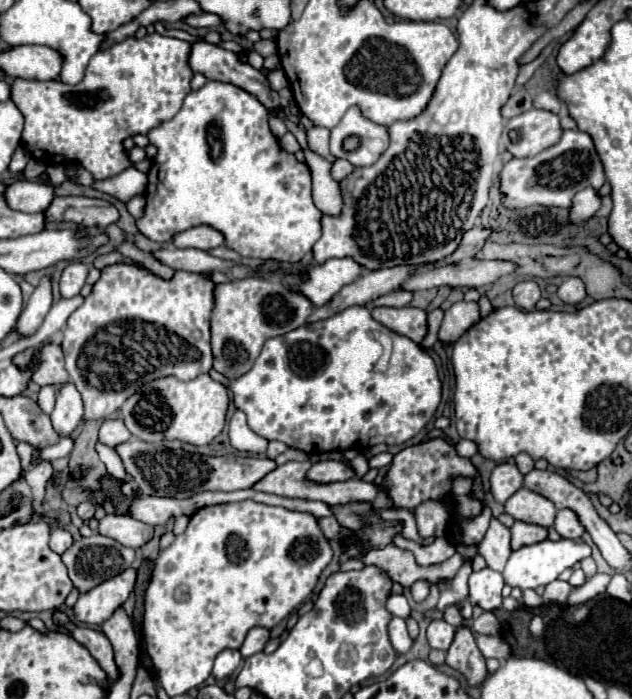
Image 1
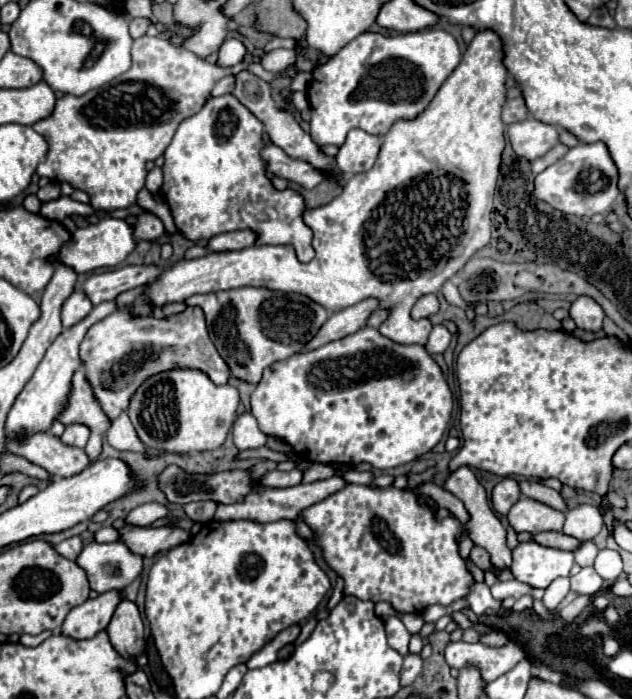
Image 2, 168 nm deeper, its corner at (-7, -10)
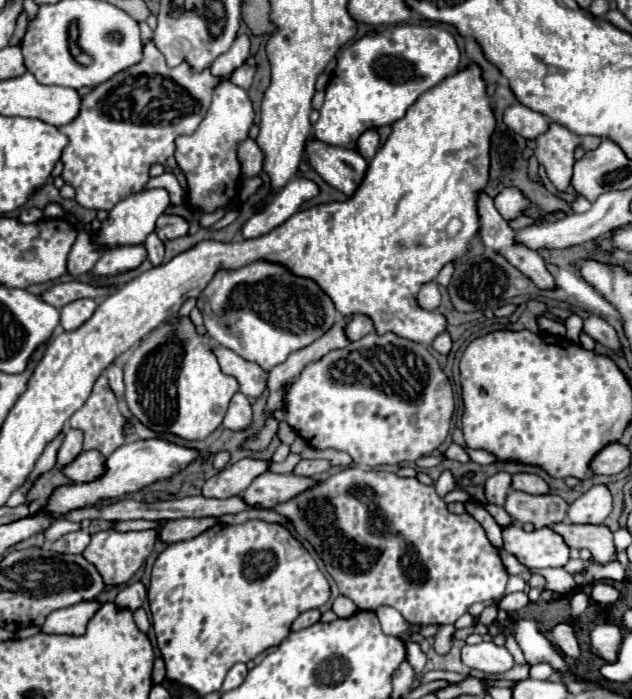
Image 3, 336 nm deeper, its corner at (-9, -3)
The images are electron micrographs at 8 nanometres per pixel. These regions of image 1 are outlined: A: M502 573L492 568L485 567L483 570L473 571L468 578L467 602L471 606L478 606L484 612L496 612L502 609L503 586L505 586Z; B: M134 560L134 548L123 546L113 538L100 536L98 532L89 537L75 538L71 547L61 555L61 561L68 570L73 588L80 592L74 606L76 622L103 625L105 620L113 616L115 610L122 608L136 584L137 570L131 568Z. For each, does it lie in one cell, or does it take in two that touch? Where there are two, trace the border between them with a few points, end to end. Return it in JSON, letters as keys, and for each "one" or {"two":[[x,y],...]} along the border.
{"A":"one","B":{"two":[[130,567],[105,579],[80,594]]}}

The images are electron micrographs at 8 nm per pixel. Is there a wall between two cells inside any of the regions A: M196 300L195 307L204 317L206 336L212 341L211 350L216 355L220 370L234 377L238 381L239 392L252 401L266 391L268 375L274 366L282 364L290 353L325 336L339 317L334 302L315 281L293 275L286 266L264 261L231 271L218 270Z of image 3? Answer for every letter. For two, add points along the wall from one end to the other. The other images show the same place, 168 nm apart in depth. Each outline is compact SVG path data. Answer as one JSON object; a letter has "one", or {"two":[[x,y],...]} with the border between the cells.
{"A":{"two":[[212,342],[218,342],[226,346],[268,372]]}}

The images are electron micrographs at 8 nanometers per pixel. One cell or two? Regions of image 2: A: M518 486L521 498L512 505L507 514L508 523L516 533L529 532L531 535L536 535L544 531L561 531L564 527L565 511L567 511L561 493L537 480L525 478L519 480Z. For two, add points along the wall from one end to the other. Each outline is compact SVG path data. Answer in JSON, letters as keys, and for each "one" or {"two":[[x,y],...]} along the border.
{"A":{"two":[[521,497],[531,497],[564,511]]}}

